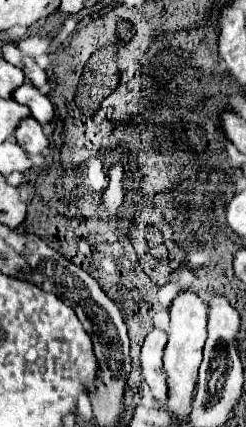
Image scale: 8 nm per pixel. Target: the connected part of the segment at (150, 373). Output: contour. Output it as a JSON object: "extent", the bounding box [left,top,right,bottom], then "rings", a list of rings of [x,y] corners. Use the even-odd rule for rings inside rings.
{"extent":[141,330,167,402],"rings":[[[153,330],[141,348],[141,376],[149,386],[155,400],[165,402],[165,370],[161,368],[163,350],[167,344],[167,334],[163,330]]]}

